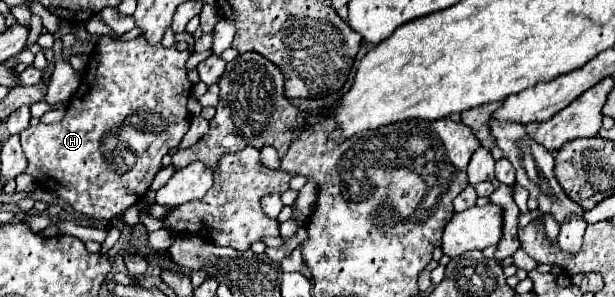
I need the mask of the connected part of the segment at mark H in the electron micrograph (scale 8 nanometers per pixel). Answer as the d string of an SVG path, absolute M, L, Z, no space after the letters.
M100 37L82 73L82 83L68 101L64 119L52 125L38 123L20 133L20 143L28 159L24 173L34 177L42 189L56 191L76 211L100 221L108 221L140 201L162 169L162 157L182 141L190 127L190 113L186 109L192 91L192 83L186 77L188 57L190 51L178 51L176 45L150 45L142 37L130 41Z

